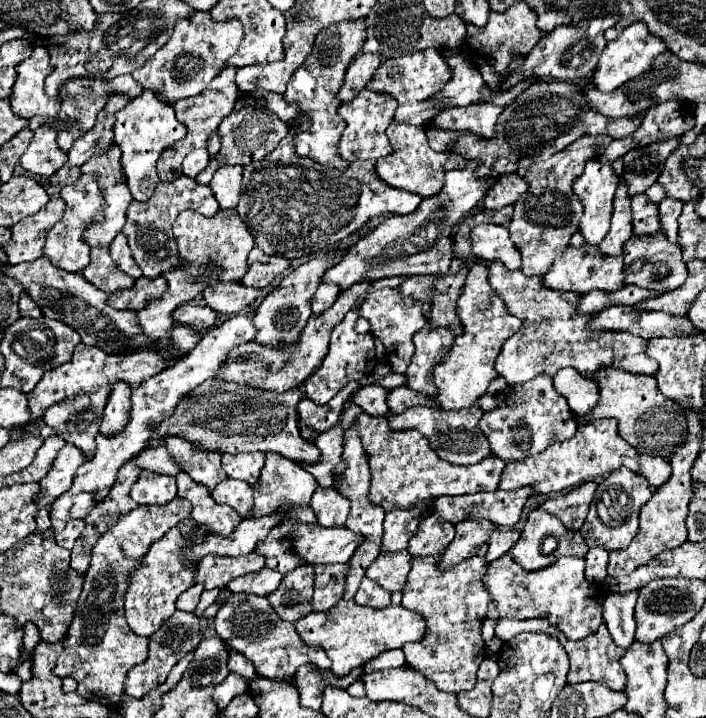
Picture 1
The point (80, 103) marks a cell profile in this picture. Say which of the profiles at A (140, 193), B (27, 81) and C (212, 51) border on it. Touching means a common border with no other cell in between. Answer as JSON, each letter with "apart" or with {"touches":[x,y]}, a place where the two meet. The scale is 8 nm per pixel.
{"A":{"touches":[136,96]},"B":{"touches":[60,104]},"C":{"touches":[137,81]}}

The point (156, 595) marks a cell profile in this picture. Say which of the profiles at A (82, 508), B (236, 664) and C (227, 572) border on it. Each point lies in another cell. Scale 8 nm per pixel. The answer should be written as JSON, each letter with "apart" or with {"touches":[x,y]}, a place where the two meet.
{"A":"apart","B":"apart","C":{"touches":[195,573]}}

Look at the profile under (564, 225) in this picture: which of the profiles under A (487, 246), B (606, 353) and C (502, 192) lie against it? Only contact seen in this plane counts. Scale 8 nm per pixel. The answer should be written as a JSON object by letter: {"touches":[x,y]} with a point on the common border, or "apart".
{"A":{"touches":[515,246]},"B":{"touches":[529,275]},"C":{"touches":[525,191]}}

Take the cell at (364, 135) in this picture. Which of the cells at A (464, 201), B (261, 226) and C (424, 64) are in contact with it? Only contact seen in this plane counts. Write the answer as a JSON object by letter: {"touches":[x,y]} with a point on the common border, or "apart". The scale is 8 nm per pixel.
{"A":"apart","B":{"touches":[363,159]},"C":{"touches":[383,93]}}

